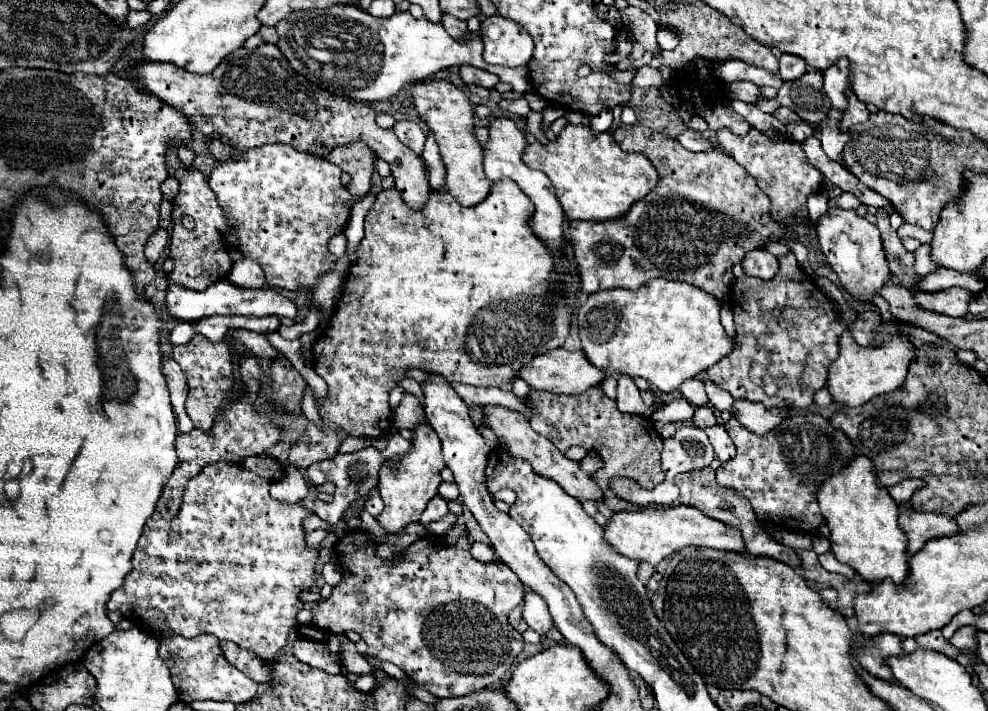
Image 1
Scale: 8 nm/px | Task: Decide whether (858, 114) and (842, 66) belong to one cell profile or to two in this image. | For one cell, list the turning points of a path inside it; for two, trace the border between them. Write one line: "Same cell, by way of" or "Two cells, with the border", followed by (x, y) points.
Two cells, with the border (843, 112), (845, 112), (848, 109), (848, 99), (846, 92), (852, 90)

